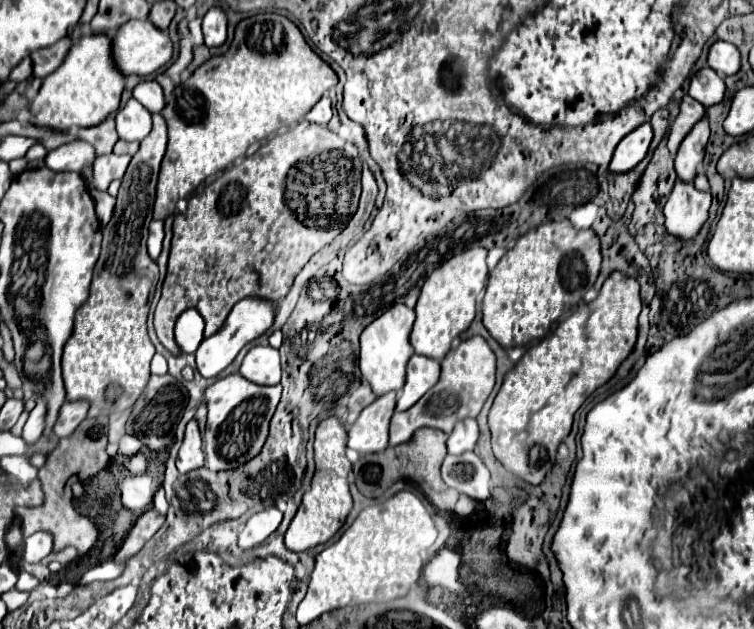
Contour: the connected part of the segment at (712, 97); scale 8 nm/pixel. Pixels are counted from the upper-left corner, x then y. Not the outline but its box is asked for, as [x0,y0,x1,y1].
[688,67,726,107]

